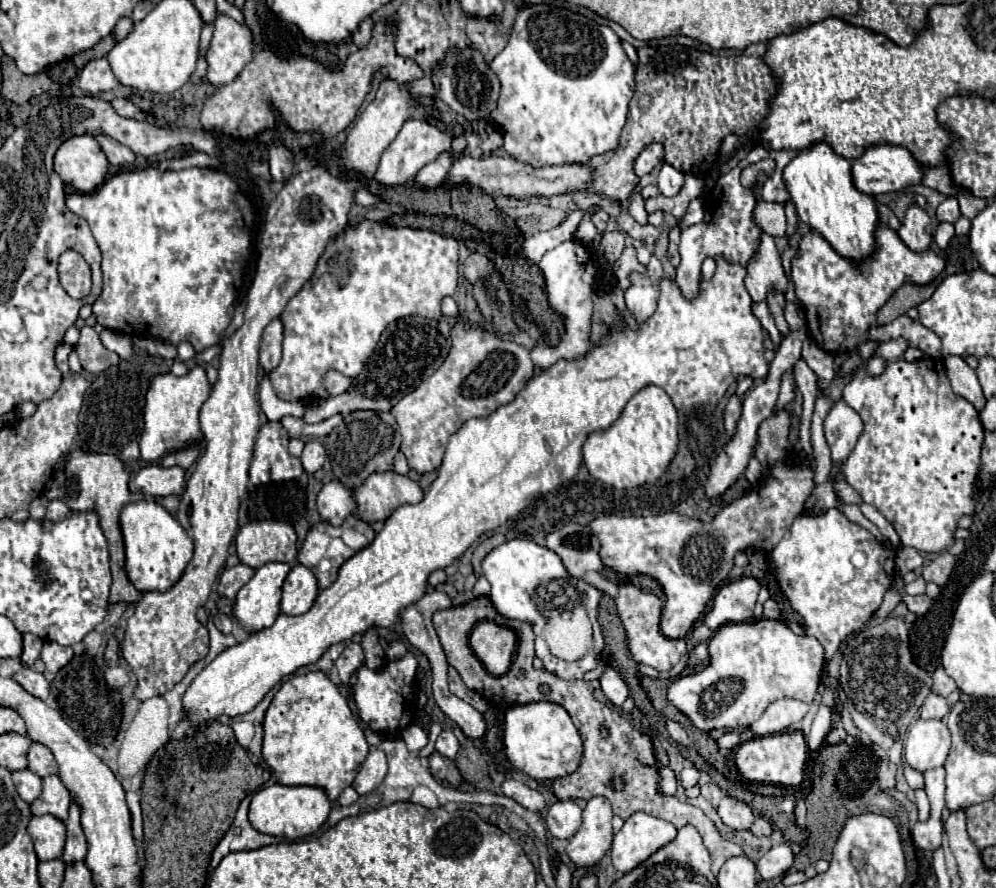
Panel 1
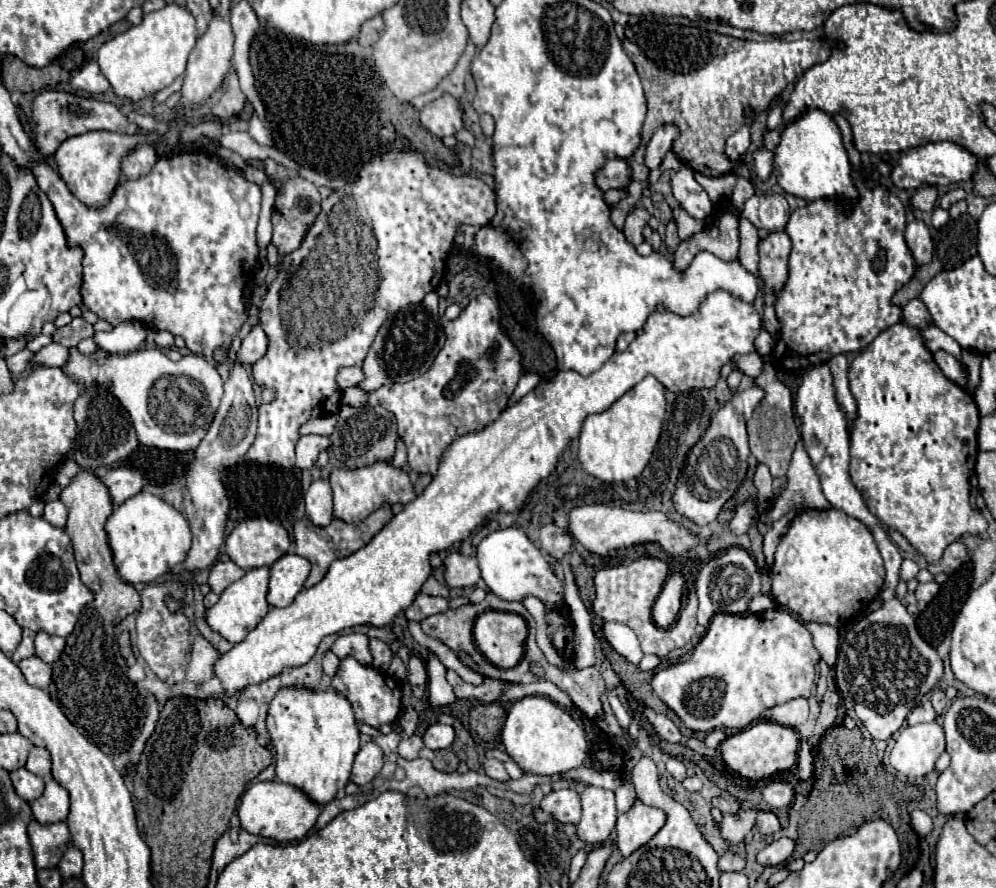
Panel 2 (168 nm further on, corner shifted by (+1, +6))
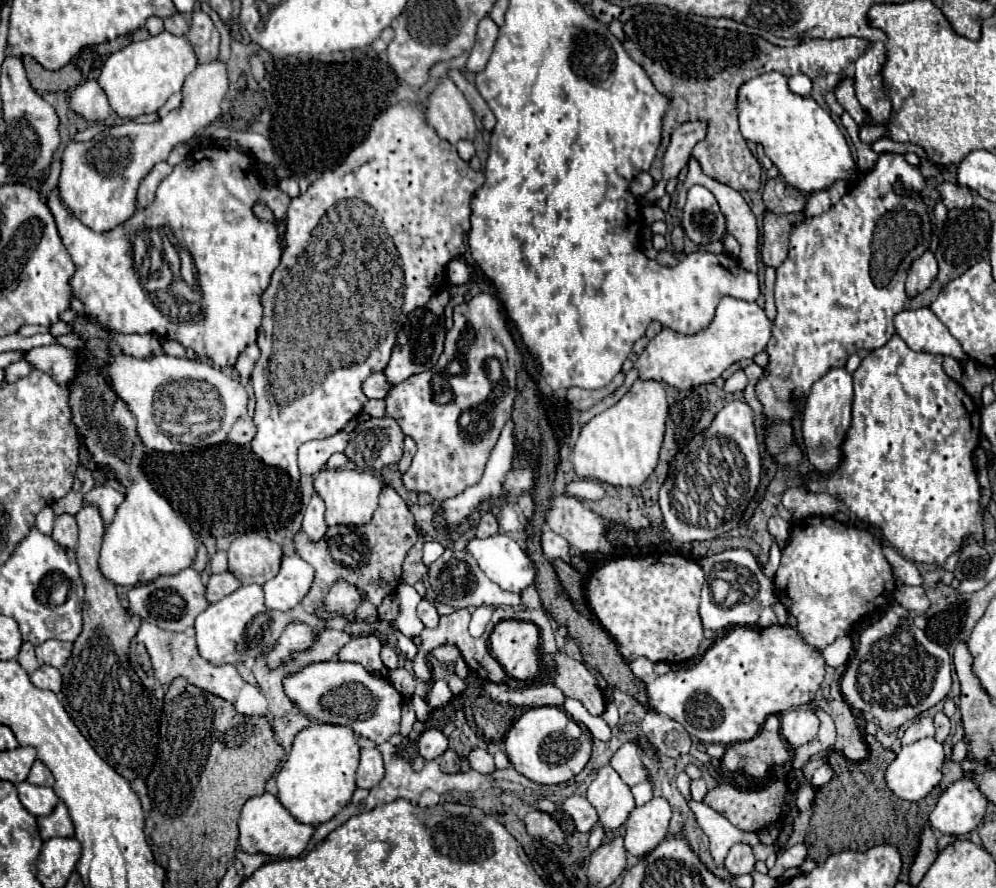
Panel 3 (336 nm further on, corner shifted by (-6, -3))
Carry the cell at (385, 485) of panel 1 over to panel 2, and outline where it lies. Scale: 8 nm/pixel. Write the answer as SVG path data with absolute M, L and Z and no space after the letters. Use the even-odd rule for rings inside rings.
M376 462L366 468L346 470L346 468L334 468L328 476L328 482L332 486L332 498L334 498L334 518L356 524L362 522L368 514L372 514L376 508L380 508L384 502L390 504L408 504L416 498L414 488L410 484L410 478L404 470L392 466L390 462Z

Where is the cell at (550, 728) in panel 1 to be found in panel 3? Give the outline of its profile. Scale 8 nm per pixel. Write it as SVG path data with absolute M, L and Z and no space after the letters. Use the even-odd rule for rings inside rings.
M561 707L527 709L503 739L507 757L515 771L543 785L555 785L573 779L583 771L591 757L591 733L581 729Z

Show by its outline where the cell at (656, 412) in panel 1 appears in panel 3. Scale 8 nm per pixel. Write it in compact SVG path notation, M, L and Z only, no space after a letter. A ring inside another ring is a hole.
M635 381L619 403L595 415L583 429L573 449L573 467L581 479L597 479L615 487L639 487L657 467L669 417L667 395L657 381Z

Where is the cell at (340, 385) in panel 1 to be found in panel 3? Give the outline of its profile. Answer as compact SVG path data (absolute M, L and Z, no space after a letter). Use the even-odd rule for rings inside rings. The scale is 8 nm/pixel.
M375 373L375 375L367 377L365 383L363 383L363 393L369 399L383 399L389 389L391 389L391 385L387 383L387 379L385 379L383 373Z

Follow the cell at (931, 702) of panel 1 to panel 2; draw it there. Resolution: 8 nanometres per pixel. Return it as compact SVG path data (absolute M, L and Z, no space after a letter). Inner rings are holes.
M922 702L920 706L916 706L910 714L908 714L908 724L920 724L920 722L934 722L936 720L936 712L932 708L932 702Z

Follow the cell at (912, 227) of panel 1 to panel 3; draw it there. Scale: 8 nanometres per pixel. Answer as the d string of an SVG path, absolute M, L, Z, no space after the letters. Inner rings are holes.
M927 249L923 255L919 255L913 261L913 265L907 273L907 283L905 283L907 295L915 297L915 295L923 293L931 285L935 275L937 275L937 261L935 261L933 253Z

